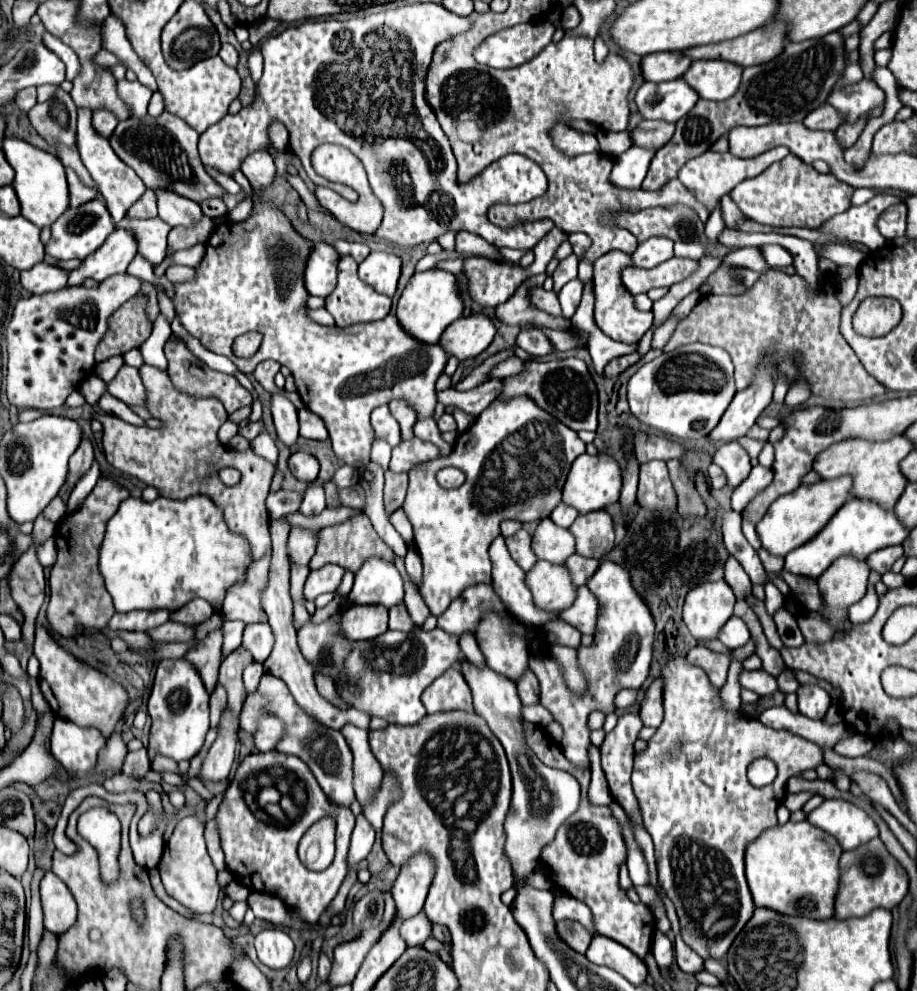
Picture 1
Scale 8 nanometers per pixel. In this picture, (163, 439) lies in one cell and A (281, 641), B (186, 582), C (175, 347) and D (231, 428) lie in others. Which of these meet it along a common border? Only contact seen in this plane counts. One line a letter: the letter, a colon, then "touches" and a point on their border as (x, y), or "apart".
A: touches (270, 536)
B: touches (222, 513)
C: touches (196, 396)
D: touches (217, 433)

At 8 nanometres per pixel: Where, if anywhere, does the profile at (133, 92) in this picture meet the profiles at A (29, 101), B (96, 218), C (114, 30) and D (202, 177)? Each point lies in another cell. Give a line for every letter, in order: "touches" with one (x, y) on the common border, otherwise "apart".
A: apart
B: apart
C: touches (145, 85)
D: touches (138, 118)

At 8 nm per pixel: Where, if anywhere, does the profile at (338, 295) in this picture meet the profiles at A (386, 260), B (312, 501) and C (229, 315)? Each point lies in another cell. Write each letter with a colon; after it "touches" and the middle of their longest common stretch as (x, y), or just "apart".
A: touches (371, 285)
B: apart
C: touches (362, 322)

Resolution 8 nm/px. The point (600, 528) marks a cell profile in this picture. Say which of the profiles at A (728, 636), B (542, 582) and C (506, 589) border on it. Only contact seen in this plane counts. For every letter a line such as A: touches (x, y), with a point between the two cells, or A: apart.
A: apart
B: apart
C: apart

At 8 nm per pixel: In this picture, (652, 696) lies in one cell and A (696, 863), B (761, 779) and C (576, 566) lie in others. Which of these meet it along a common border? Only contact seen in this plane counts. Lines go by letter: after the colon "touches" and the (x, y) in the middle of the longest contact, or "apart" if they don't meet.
A: touches (662, 702)
B: apart
C: apart

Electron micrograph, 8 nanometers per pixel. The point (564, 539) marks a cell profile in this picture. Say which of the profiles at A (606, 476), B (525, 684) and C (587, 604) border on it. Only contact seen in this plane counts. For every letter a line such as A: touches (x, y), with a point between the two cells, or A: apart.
A: apart
B: apart
C: apart

